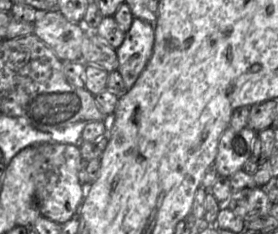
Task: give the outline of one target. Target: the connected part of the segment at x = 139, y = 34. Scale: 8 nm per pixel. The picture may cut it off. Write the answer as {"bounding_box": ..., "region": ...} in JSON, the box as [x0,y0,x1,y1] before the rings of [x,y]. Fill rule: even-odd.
{"bounding_box":[116,18,154,90],"region":[[[134,18],[123,43],[116,49],[119,61],[117,70],[127,90],[133,87],[152,56],[154,38],[154,25]]]}

